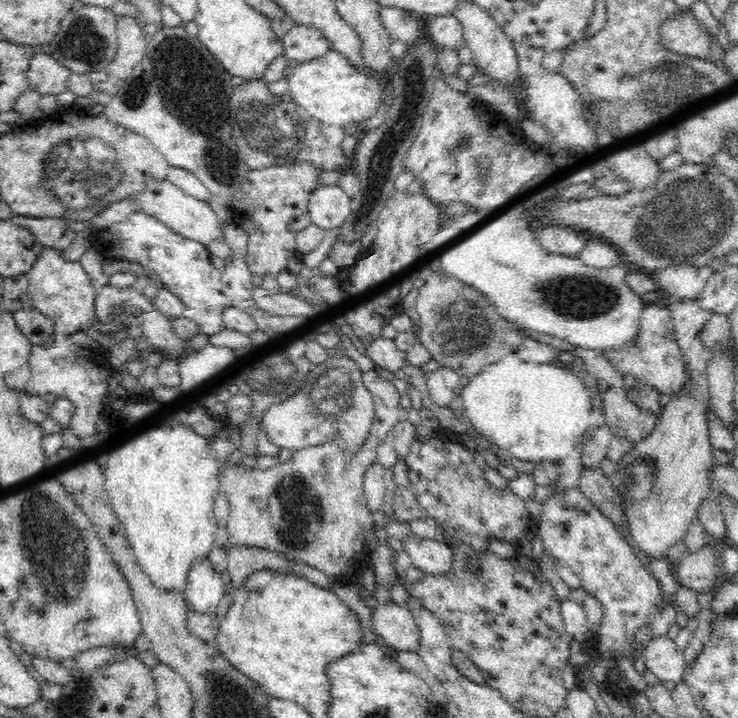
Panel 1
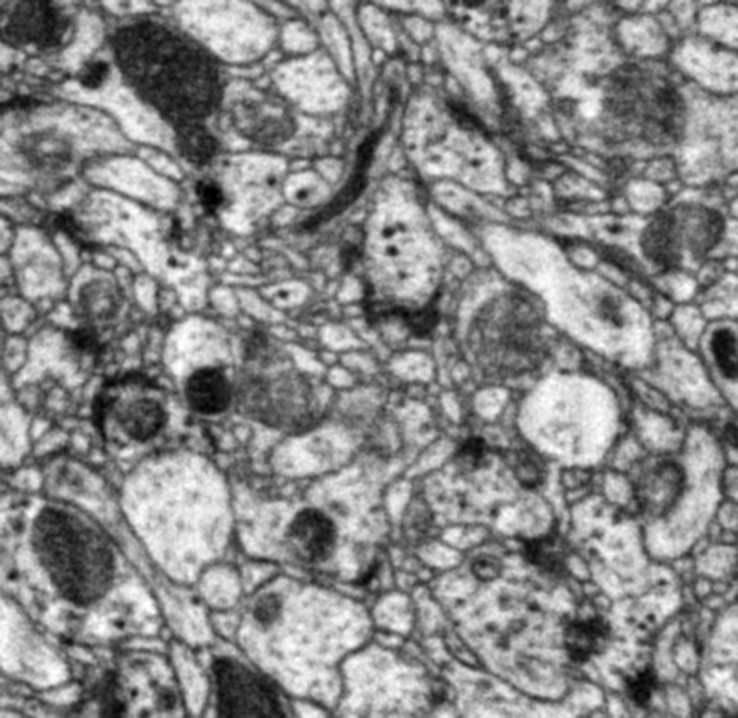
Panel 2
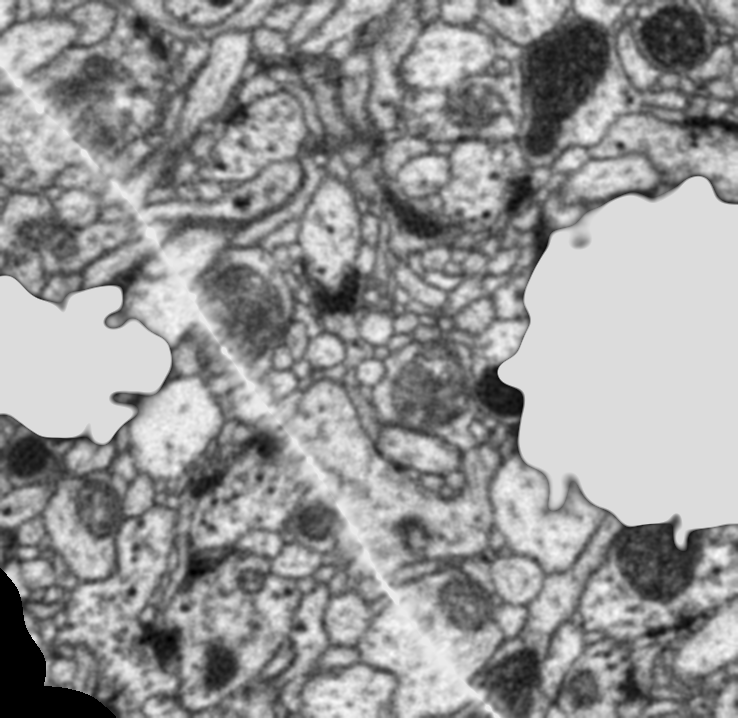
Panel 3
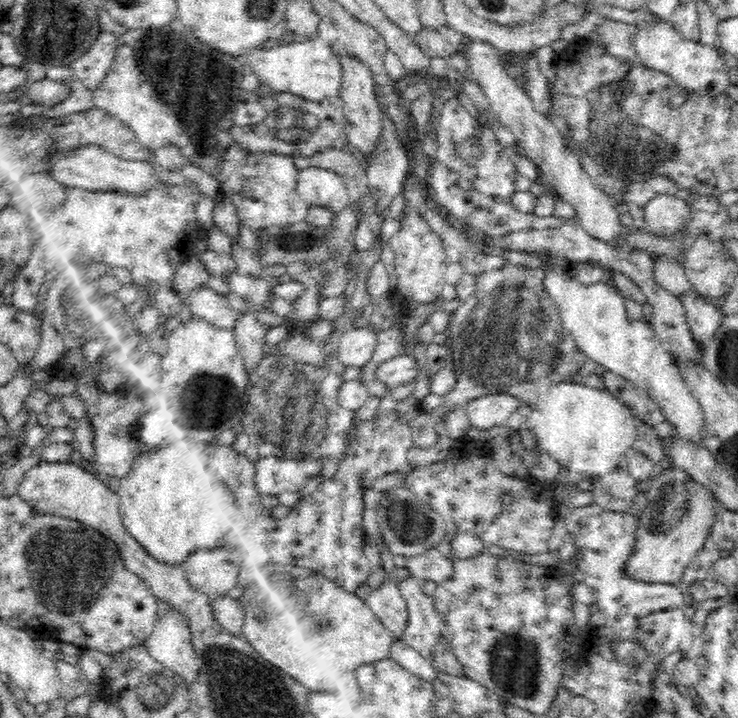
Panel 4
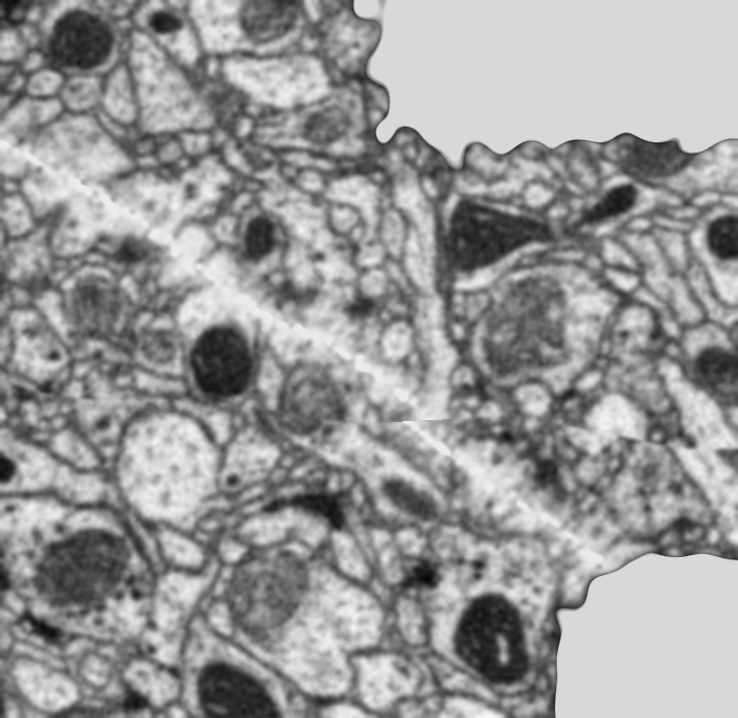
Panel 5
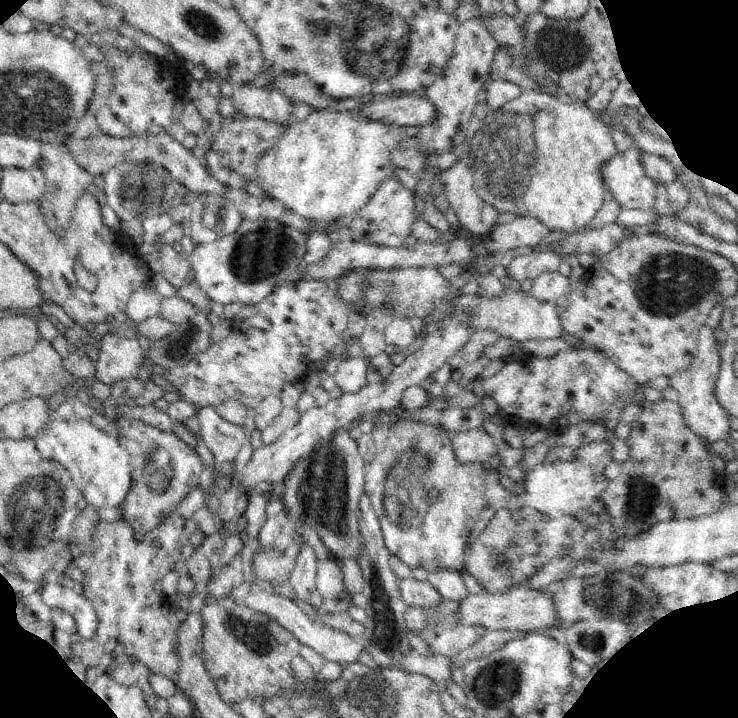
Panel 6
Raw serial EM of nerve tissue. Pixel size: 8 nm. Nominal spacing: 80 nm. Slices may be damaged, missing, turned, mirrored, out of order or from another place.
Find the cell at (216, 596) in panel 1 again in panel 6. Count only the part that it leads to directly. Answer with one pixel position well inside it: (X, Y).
(409, 110)

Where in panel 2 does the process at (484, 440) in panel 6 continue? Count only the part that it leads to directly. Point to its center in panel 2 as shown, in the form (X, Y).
(487, 402)

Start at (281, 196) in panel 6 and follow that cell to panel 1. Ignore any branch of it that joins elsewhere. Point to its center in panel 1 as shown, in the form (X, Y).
(164, 486)

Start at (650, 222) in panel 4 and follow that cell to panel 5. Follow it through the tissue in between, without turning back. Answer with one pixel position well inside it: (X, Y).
(733, 250)

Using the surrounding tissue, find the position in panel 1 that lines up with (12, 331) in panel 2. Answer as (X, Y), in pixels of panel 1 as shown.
(34, 338)

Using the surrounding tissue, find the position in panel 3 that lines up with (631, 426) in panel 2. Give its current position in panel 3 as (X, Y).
(122, 442)

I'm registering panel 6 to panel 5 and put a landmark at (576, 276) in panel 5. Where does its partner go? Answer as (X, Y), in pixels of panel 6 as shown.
(411, 549)

